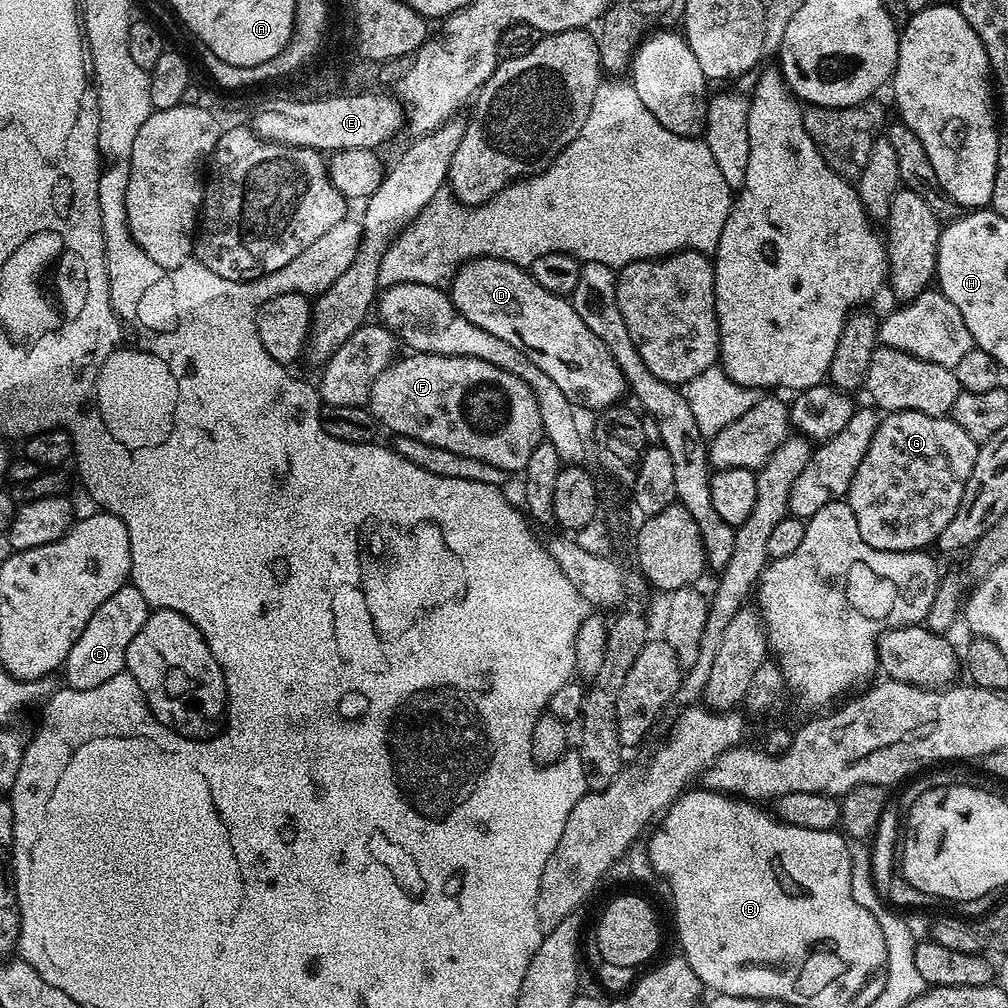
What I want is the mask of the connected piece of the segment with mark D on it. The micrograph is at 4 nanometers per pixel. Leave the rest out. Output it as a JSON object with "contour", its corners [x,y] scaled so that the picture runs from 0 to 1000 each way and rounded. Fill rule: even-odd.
{"contour":[[[477,256],[458,263],[447,275],[447,282],[446,297],[453,310],[492,335],[498,335],[510,343],[510,347],[522,351],[522,355],[530,359],[530,363],[534,363],[534,367],[538,367],[538,371],[550,379],[552,387],[562,391],[564,397],[590,407],[602,407],[618,398],[615,396],[619,389],[621,393],[621,378],[601,343],[592,333],[585,331],[585,323],[573,315],[561,295],[546,292],[546,288],[538,288],[538,284],[534,284],[534,280],[530,280],[528,273],[517,263],[508,262],[504,258]]]}

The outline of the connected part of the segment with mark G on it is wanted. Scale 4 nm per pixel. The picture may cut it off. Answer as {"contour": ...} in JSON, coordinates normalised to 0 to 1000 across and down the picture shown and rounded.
{"contour":[[[900,408],[880,410],[869,425],[863,446],[859,446],[839,493],[839,499],[847,506],[855,538],[867,542],[867,546],[880,548],[907,548],[920,545],[920,540],[928,541],[954,498],[962,466],[966,466],[969,443],[970,438],[940,413]]]}

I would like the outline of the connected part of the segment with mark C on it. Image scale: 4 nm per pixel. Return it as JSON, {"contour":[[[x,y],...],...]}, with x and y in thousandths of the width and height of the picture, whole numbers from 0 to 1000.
{"contour":[[[131,578],[122,579],[85,617],[85,625],[73,637],[69,649],[63,655],[62,668],[65,674],[66,682],[73,685],[93,685],[93,681],[101,681],[109,673],[113,673],[124,666],[125,645],[129,637],[133,637],[133,629],[141,625],[149,604],[141,585],[137,585]]]}

